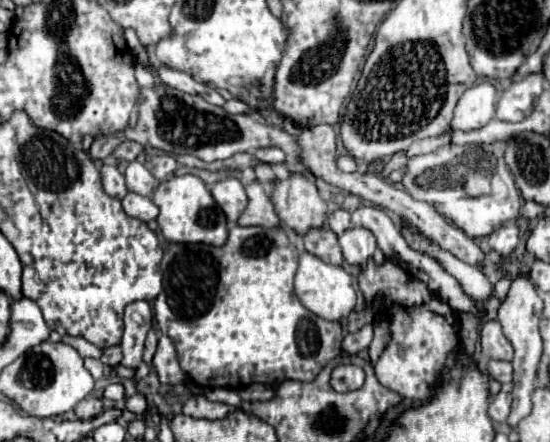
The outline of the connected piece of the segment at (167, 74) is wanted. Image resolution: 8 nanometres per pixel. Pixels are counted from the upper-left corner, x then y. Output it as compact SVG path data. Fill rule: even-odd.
M157 67L157 73L161 77L161 81L169 87L175 87L179 91L185 91L185 93L191 93L191 95L201 95L205 97L209 103L213 105L223 105L225 99L211 87L203 85L203 83L195 83L195 79L191 79L191 75L187 73L181 73L181 71L173 71L173 69L167 69L167 67Z

